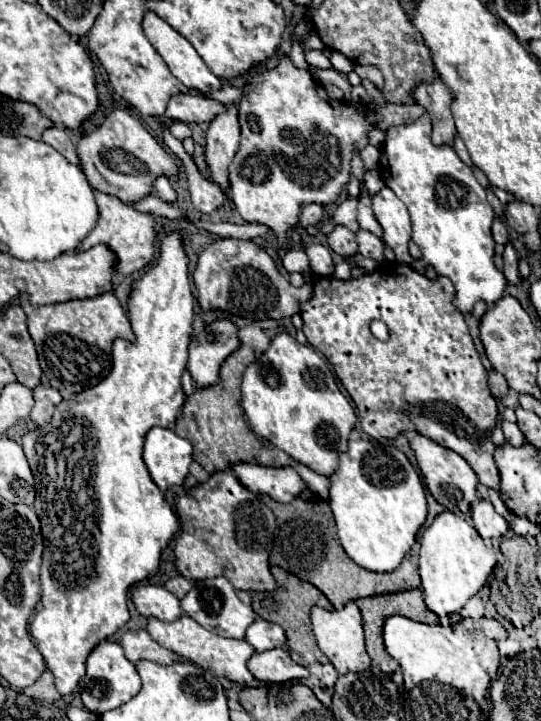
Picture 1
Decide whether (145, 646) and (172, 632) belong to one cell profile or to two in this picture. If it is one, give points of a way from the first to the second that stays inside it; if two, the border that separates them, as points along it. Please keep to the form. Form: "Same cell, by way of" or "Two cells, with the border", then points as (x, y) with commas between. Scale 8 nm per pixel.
Two cells, with the border (146, 629), (159, 645), (174, 651), (178, 658)

